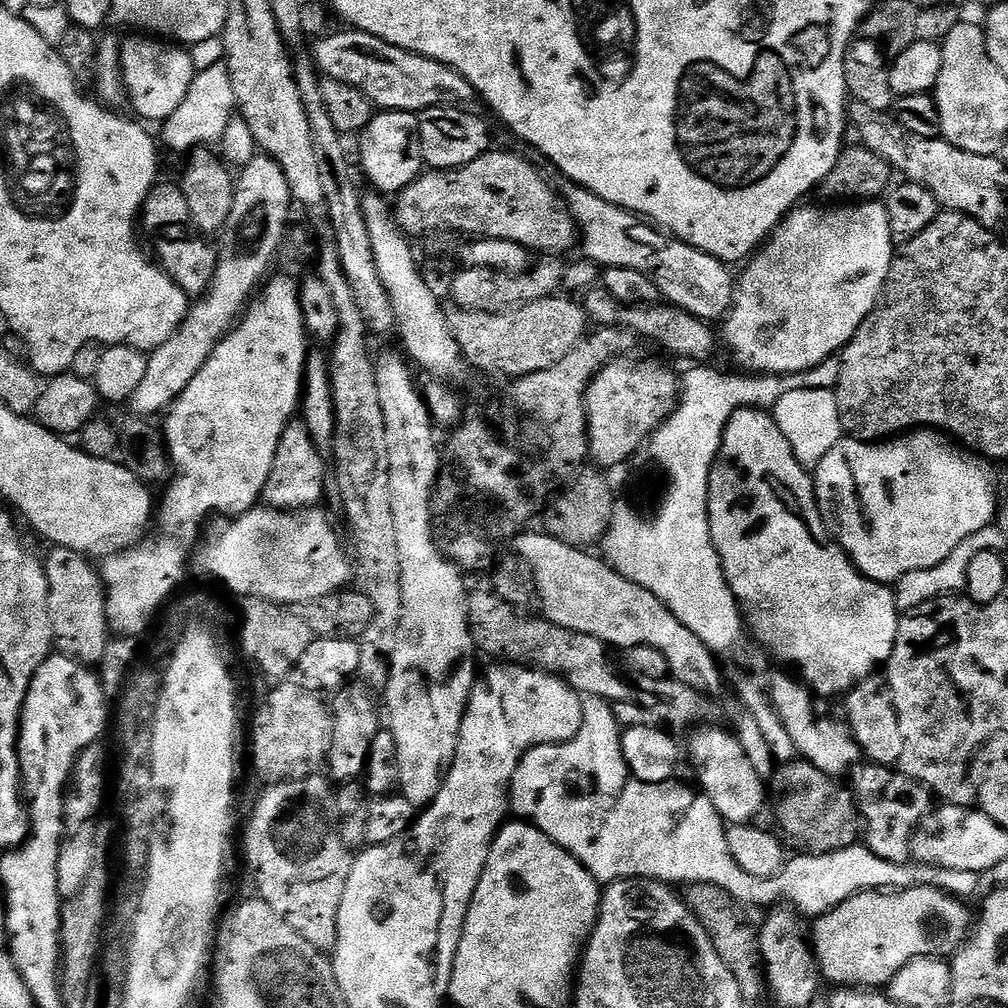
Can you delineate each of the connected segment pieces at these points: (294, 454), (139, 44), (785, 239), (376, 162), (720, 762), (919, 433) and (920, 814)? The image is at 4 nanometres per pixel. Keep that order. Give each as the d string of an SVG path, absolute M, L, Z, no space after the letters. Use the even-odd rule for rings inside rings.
M294 420L288 424L275 451L271 476L264 487L263 503L280 511L308 511L319 507L326 490L326 462L323 456L303 421ZM303 488L308 488L308 492L300 492Z
M132 34L128 41L125 39L121 43L120 68L124 71L124 85L130 104L132 100L132 108L137 112L135 115L141 121L166 121L178 106L182 106L197 76L194 56L188 52L191 51L179 43L149 38L144 34Z
M852 202L847 206L840 206L844 208L804 208L805 206L797 207L795 210L788 213L783 220L776 226L775 232L768 237L766 243L743 265L744 273L739 273L738 283L736 284L736 294L734 297L734 303L732 305L732 311L728 313L726 319L723 321L722 327L724 327L724 336L722 332L722 340L732 347L732 356L741 364L743 371L748 374L767 374L769 376L786 376L794 374L795 372L808 371L811 368L818 367L820 363L826 362L832 356L837 355L845 346L851 342L854 338L854 334L858 330L858 326L862 326L862 322L868 317L874 309L876 309L876 303L880 297L881 290L884 289L884 283L886 278L890 274L890 266L892 265L892 257L894 255L894 241L892 238L892 231L890 230L890 222L888 221L888 210L883 203L880 202Z
M380 110L369 119L364 131L359 133L360 160L358 156L358 168L373 180L375 191L385 197L392 198L404 191L406 186L413 184L425 171L426 165L422 158L422 138L420 137L420 117L415 112L406 110Z
M710 726L700 728L691 733L692 741L688 744L688 752L692 755L692 768L696 771L696 780L699 791L706 798L710 798L710 802L714 802L714 810L718 810L718 814L729 825L752 824L760 816L760 811L764 808L764 788L765 781L760 780L757 771L747 760L746 750L742 748L737 735L731 731L722 732L718 726Z
M931 428L909 430L887 442L869 442L866 440L854 440L842 438L822 458L822 462L814 469L814 483L816 485L816 504L820 507L820 517L832 539L843 548L849 560L855 564L858 571L869 580L878 580L882 584L891 585L893 582L902 579L906 574L926 570L938 566L938 562L945 560L951 552L970 534L978 534L978 530L989 527L995 521L998 511L998 496L994 491L994 480L988 477L989 465L979 455L965 450L959 443L953 442L945 433Z
M871 762L857 767L851 773L850 792L862 817L862 844L878 858L895 864L909 863L912 854L912 836L934 811L933 793L923 784L911 780L892 768L883 768Z

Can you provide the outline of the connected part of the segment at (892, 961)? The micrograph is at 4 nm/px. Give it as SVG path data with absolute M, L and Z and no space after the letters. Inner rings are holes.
M901 888L878 892L859 892L837 908L831 908L825 916L815 917L810 928L812 951L820 966L820 975L832 986L880 990L892 981L911 960L919 956L951 958L968 939L974 928L974 912L967 908L963 899L949 896L940 888Z

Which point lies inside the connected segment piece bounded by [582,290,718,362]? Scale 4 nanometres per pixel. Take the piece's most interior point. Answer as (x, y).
(679, 332)

